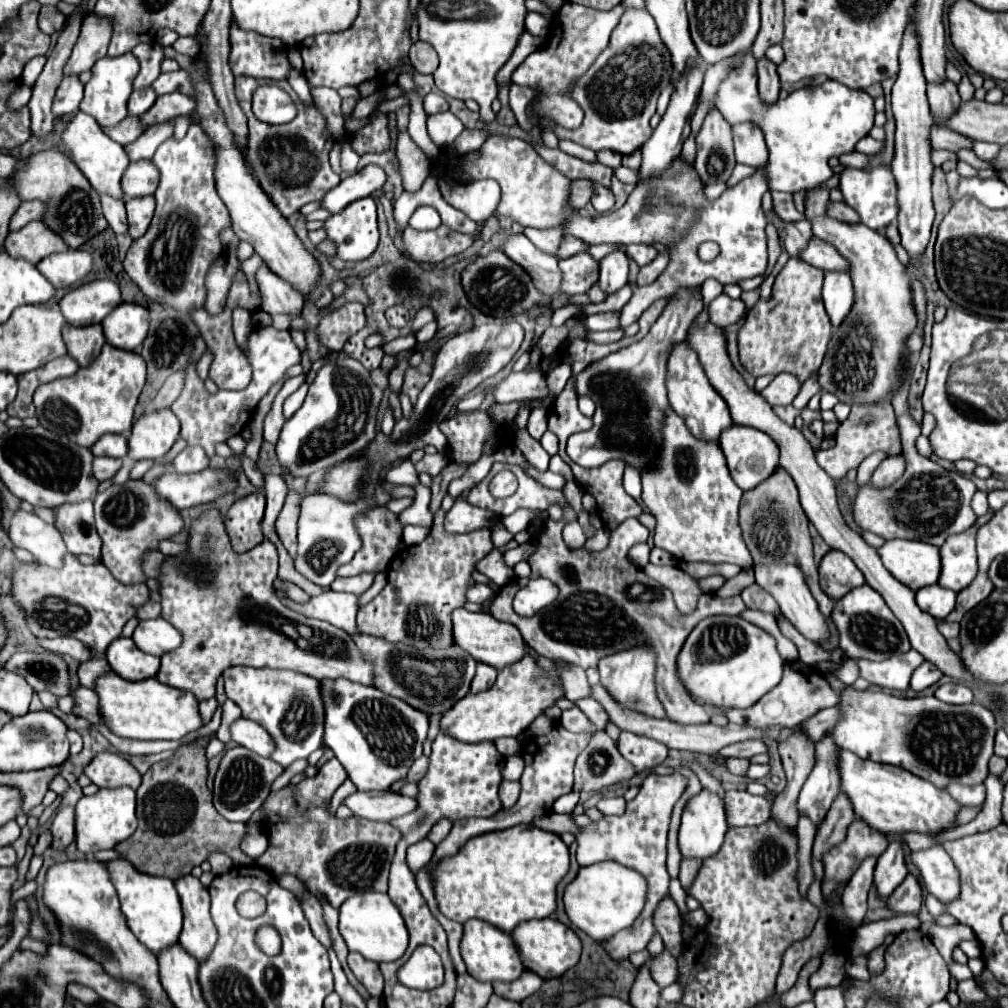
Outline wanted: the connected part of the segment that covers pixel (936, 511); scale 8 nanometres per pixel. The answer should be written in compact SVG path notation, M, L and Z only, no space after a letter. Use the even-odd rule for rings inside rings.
M910 357L904 359L902 379L894 387L890 395L890 403L896 411L898 427L900 427L900 441L902 441L902 455L906 459L904 475L888 489L872 491L872 487L862 485L858 489L854 501L854 519L864 531L872 531L882 535L884 539L914 539L924 541L930 545L940 547L950 535L962 533L970 529L976 521L976 513L970 507L970 501L976 493L976 485L958 471L946 471L938 463L930 461L928 457L916 451L916 439L920 437L920 425L910 415L908 407L908 391L910 391L910 377L912 377L912 361Z

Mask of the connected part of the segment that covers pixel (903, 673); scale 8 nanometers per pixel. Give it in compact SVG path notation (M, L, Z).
M910 649L904 655L894 655L892 659L884 661L868 661L868 659L854 659L854 661L860 669L860 677L864 677L866 681L878 687L902 691L908 689L910 675L924 661L924 657L918 651Z

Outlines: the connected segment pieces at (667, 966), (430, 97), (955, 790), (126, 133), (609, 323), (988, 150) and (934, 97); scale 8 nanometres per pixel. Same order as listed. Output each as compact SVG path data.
M662 953L650 965L650 973L660 987L668 987L678 979L678 961L670 953Z
M428 93L428 95L424 97L424 111L426 111L428 115L432 115L432 113L442 113L442 111L448 111L448 103L446 103L446 99L444 99L442 95L438 95L438 93Z
M950 785L948 793L962 805L962 807L982 807L986 789L984 785L976 787L964 787L964 785Z
M128 115L118 127L112 127L112 129L104 129L116 143L120 145L128 145L132 141L136 141L144 131L148 129L148 125L142 125L142 121L134 115Z
M598 313L584 317L584 323L590 331L604 331L604 329L616 329L618 325L618 313Z
M974 141L972 145L972 151L980 157L980 159L994 159L994 155L998 153L1000 145L994 145L994 143L984 143L984 141Z
M946 79L942 83L928 83L928 103L930 103L930 111L934 115L934 121L938 125L944 125L944 121L960 105L960 95L956 91L956 85L950 79Z

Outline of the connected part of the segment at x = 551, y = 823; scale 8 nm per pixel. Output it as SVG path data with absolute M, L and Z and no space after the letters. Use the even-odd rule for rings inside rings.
M552 812L547 816L534 819L532 824L559 835L565 832L570 832L573 835L576 835L580 830L580 828L574 823L570 814L557 814Z

